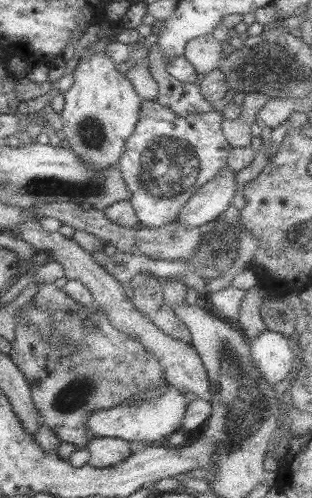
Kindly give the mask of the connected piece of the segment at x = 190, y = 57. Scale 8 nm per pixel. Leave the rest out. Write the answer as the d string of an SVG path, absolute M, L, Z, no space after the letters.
M205 34L185 44L183 56L193 65L197 74L208 73L219 67L221 42L213 38L212 34Z

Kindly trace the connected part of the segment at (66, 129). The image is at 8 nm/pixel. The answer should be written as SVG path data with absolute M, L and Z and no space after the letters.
M87 47L79 57L73 73L73 83L64 93L60 117L64 134L64 146L68 147L96 172L102 168L115 168L123 153L125 141L132 135L139 118L141 99L133 91L133 86L119 73L116 64L103 50L93 53Z

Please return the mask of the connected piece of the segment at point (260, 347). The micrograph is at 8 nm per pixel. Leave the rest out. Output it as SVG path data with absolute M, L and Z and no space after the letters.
M269 329L248 340L250 358L260 378L274 387L288 376L293 361L289 339Z

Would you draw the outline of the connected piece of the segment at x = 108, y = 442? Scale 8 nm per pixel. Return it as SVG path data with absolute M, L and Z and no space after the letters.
M93 438L83 449L89 452L86 463L95 468L115 466L132 455L130 444L119 438Z

